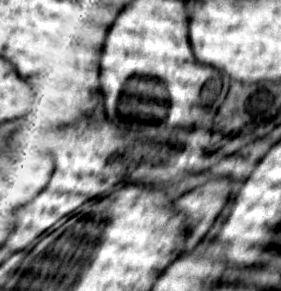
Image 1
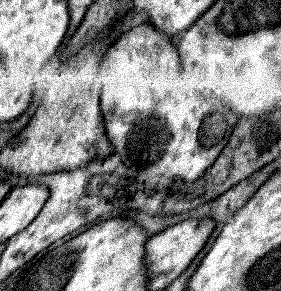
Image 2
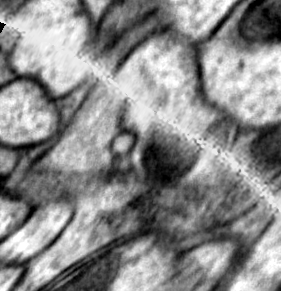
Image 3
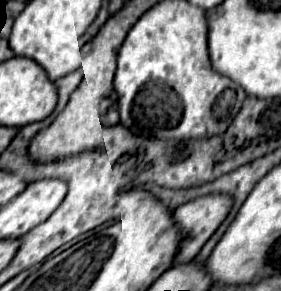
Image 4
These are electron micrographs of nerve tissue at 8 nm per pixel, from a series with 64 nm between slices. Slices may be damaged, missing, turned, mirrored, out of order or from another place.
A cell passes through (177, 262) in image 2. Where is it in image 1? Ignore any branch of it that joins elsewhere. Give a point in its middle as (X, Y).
(202, 207)

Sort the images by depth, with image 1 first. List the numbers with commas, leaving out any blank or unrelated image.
1, 4, 3, 2

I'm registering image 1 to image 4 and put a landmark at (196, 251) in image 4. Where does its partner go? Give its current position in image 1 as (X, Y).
(195, 244)

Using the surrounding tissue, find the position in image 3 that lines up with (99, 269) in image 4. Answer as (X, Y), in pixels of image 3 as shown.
(110, 287)

